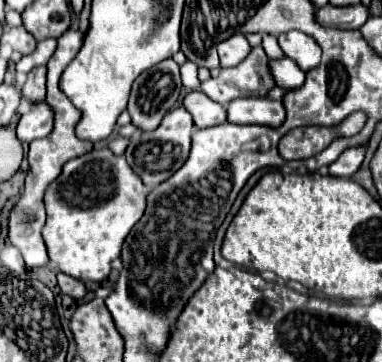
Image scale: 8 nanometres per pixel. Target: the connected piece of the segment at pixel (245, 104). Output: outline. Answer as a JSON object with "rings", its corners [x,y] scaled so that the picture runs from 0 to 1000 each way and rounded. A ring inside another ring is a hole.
{"rings":[[[626,271],[594,293],[594,331],[610,343],[730,354],[746,337],[746,293],[709,271]]]}

